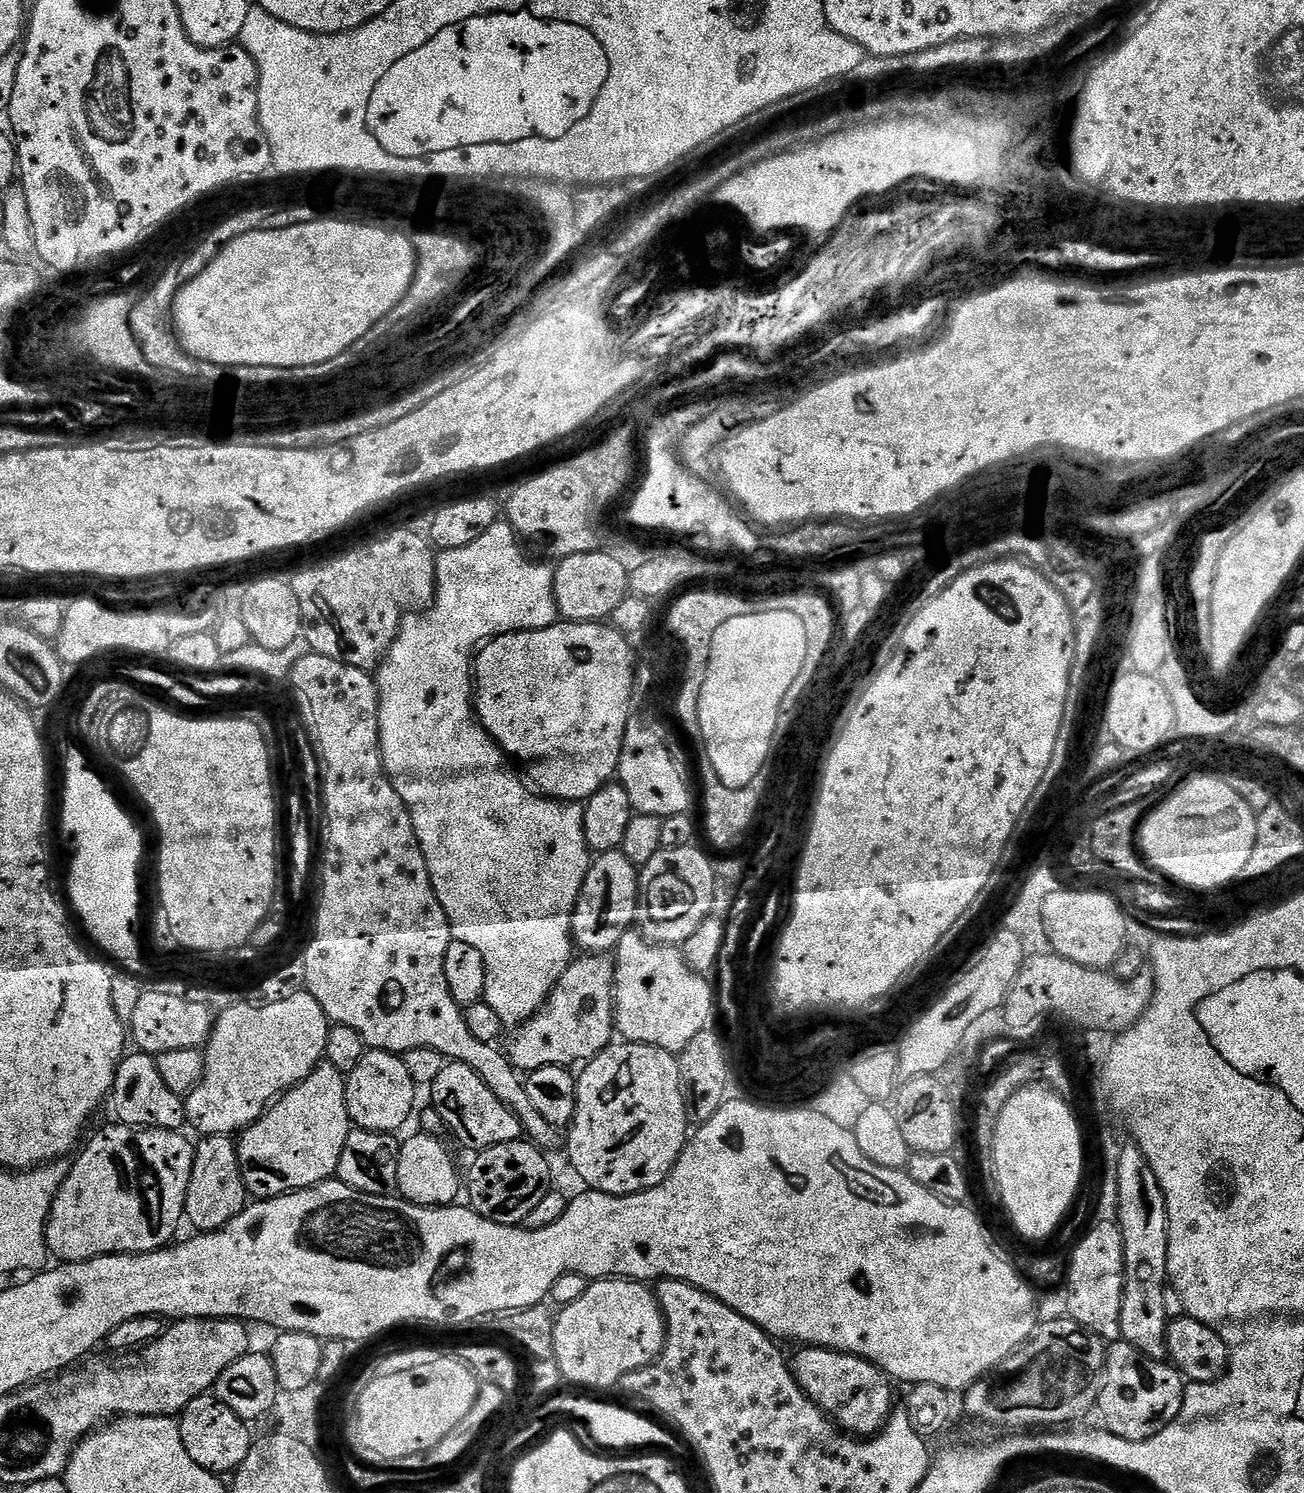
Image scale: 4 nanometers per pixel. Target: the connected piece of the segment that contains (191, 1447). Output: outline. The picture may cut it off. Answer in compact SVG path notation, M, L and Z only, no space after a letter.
M205 1394L195 1396L184 1407L183 1412L178 1417L182 1442L186 1446L186 1454L198 1462L208 1472L217 1474L235 1473L240 1467L240 1463L250 1454L254 1433L249 1425L230 1406L226 1406L222 1401L217 1400L215 1395Z

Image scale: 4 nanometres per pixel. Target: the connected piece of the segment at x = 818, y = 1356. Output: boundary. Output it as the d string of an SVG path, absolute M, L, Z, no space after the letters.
M801 1347L796 1357L791 1357L792 1376L798 1386L824 1415L831 1418L845 1433L857 1438L876 1435L894 1411L892 1405L893 1381L869 1360L835 1352L829 1348Z

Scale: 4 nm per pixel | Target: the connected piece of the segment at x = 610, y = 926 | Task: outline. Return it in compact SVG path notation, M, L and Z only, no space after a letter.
M622 851L602 852L593 859L588 867L586 882L582 882L580 897L572 915L572 938L577 949L588 954L608 954L620 943L622 934L626 934L636 924L636 901L640 898L640 878L637 865L626 858Z

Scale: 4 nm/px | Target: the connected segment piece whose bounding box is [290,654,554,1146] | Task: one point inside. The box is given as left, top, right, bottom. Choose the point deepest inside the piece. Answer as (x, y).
(377, 964)

